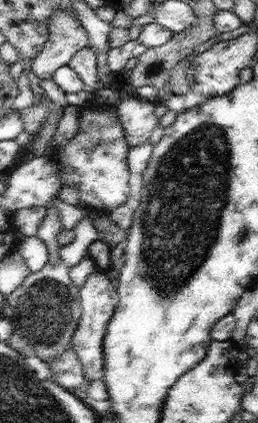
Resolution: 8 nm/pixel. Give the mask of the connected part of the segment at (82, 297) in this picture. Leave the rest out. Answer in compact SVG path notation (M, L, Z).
M94 267L94 271L88 275L88 279L82 283L82 287L78 289L78 301L82 307L80 313L80 321L76 327L76 333L72 335L72 351L76 353L76 359L82 363L84 367L84 377L86 383L88 379L92 379L92 375L96 371L104 369L104 355L102 355L102 341L104 341L104 333L106 327L114 315L116 309L116 301L114 301L114 289L112 289L112 281L108 279L108 271L106 269L98 269Z

